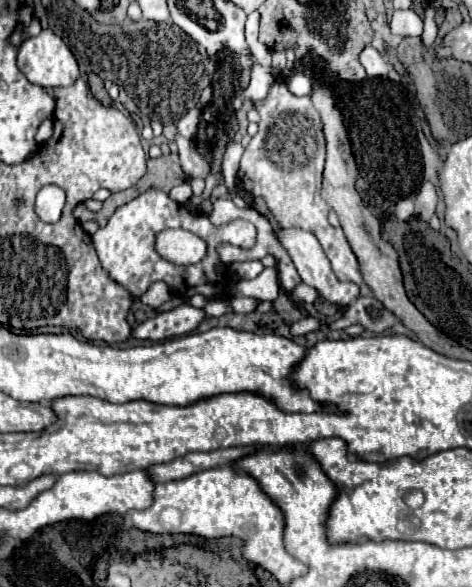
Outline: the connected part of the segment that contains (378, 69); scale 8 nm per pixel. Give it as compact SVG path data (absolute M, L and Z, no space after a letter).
M371 45L363 49L363 53L361 53L361 65L365 67L365 71L367 71L367 75L371 79L385 77L389 73L389 69L391 69L389 63L385 61L385 57L375 47L371 47Z

